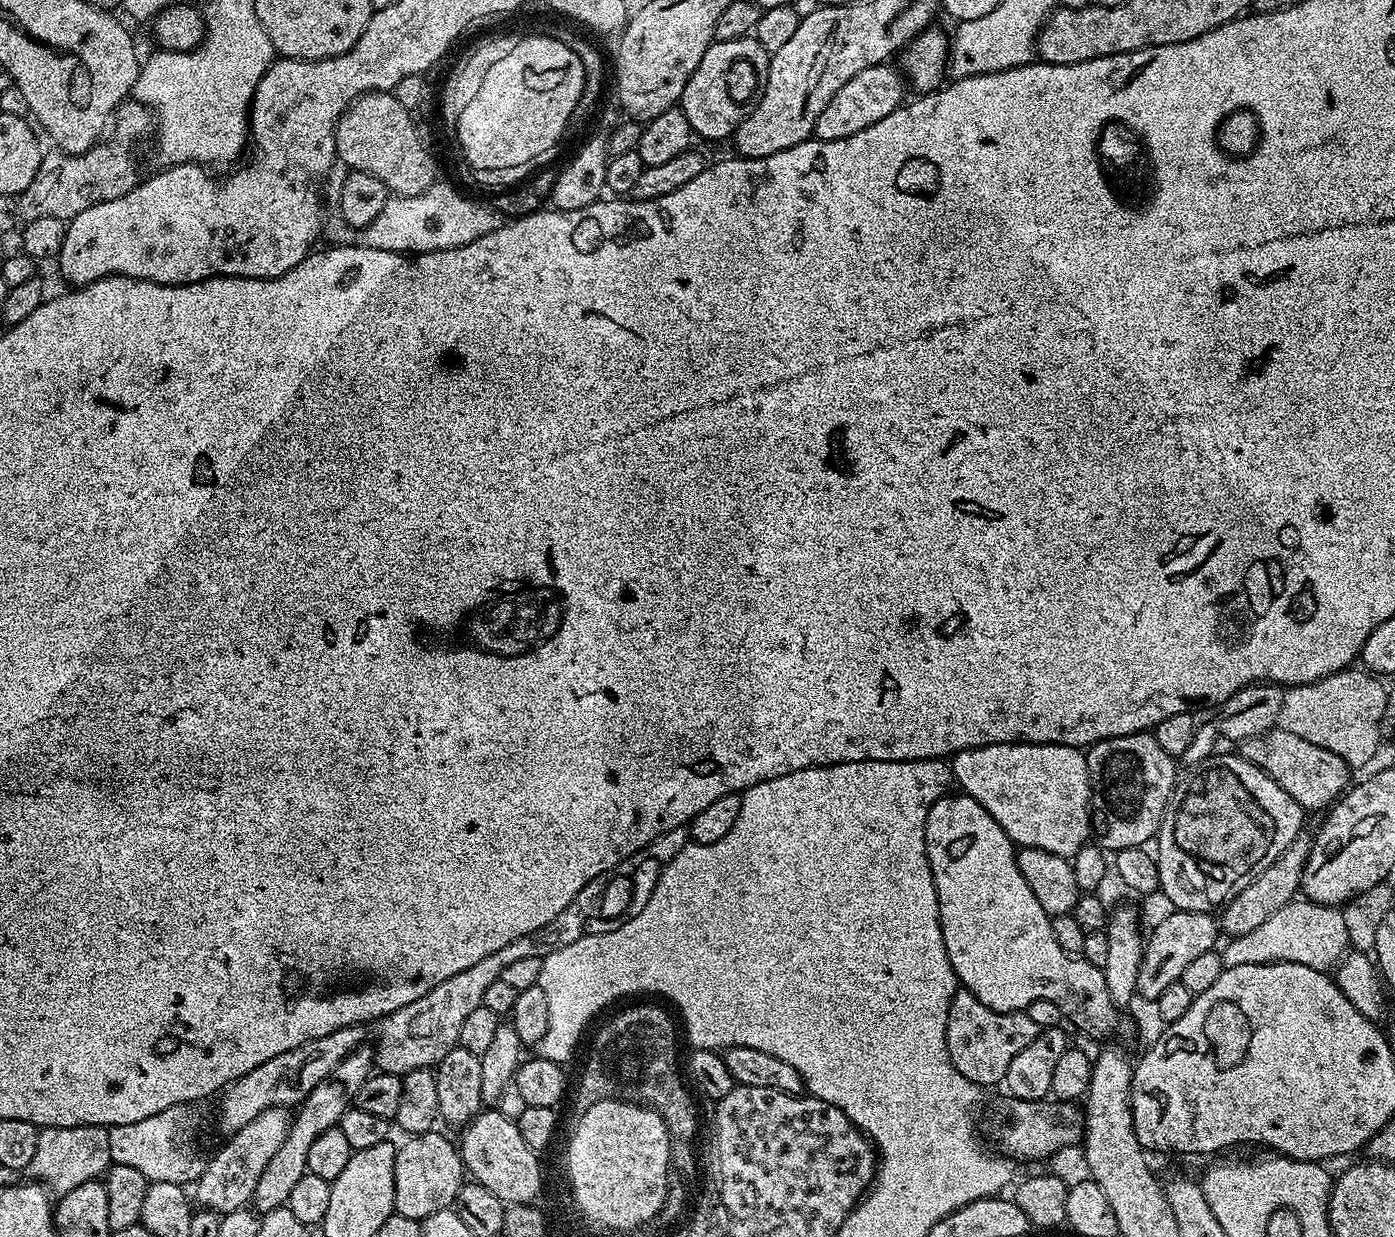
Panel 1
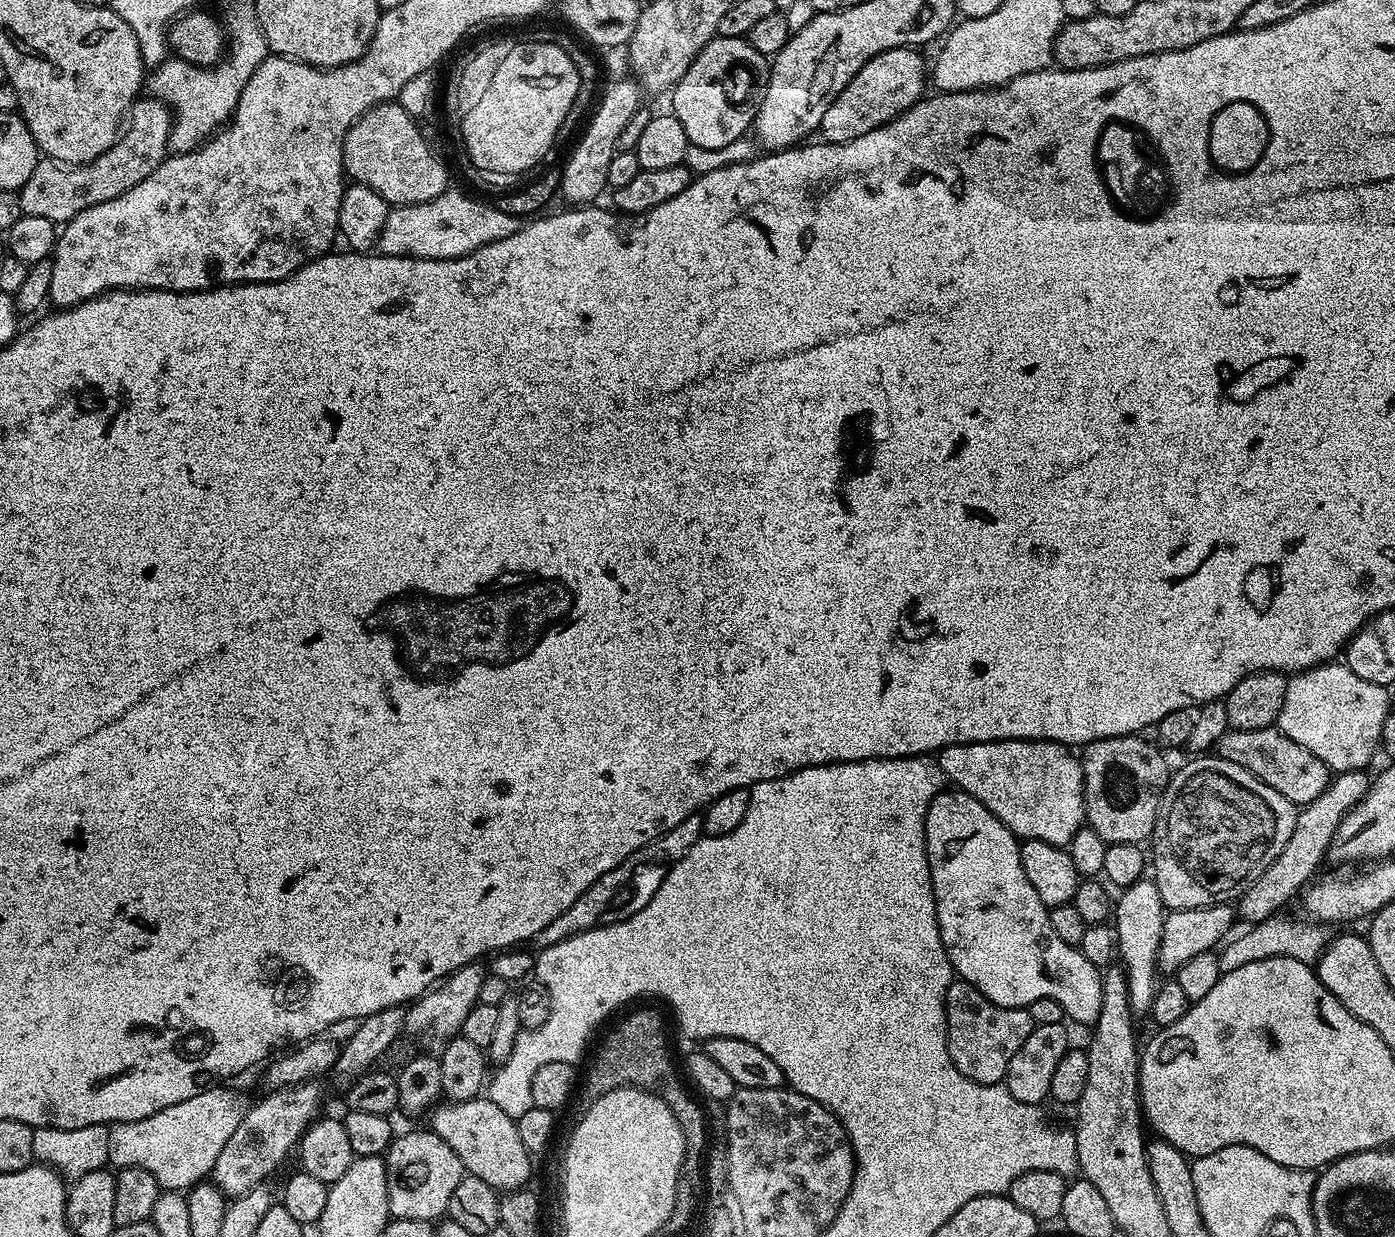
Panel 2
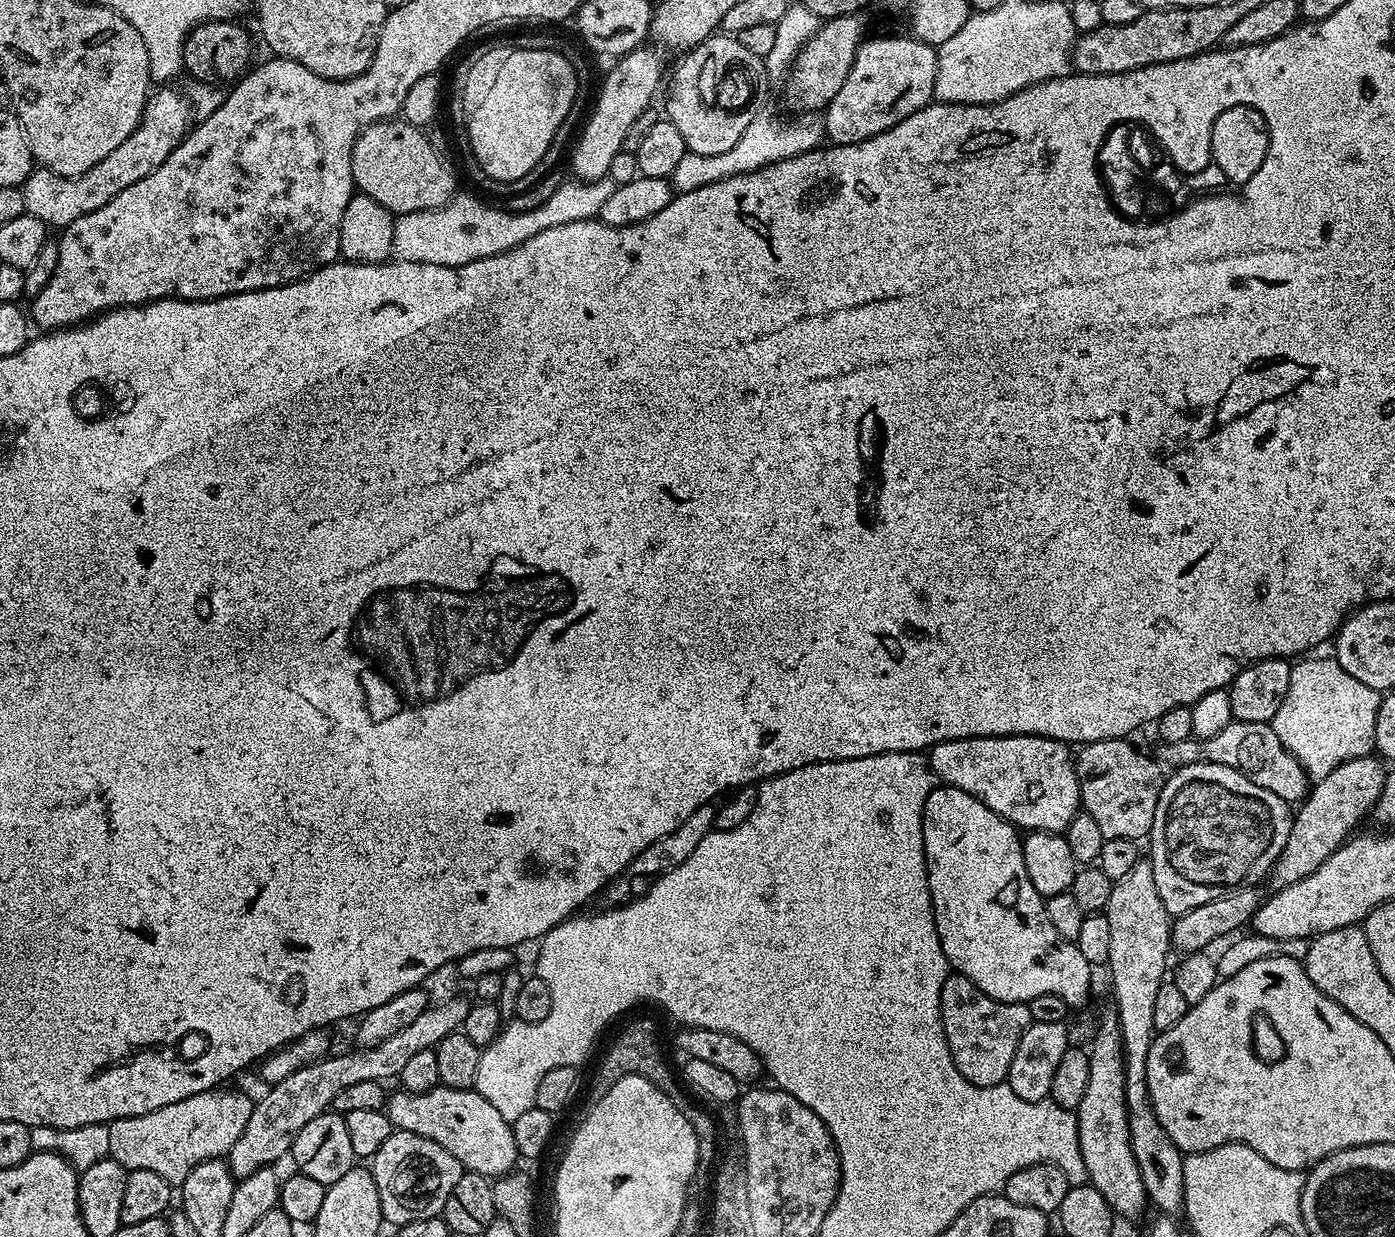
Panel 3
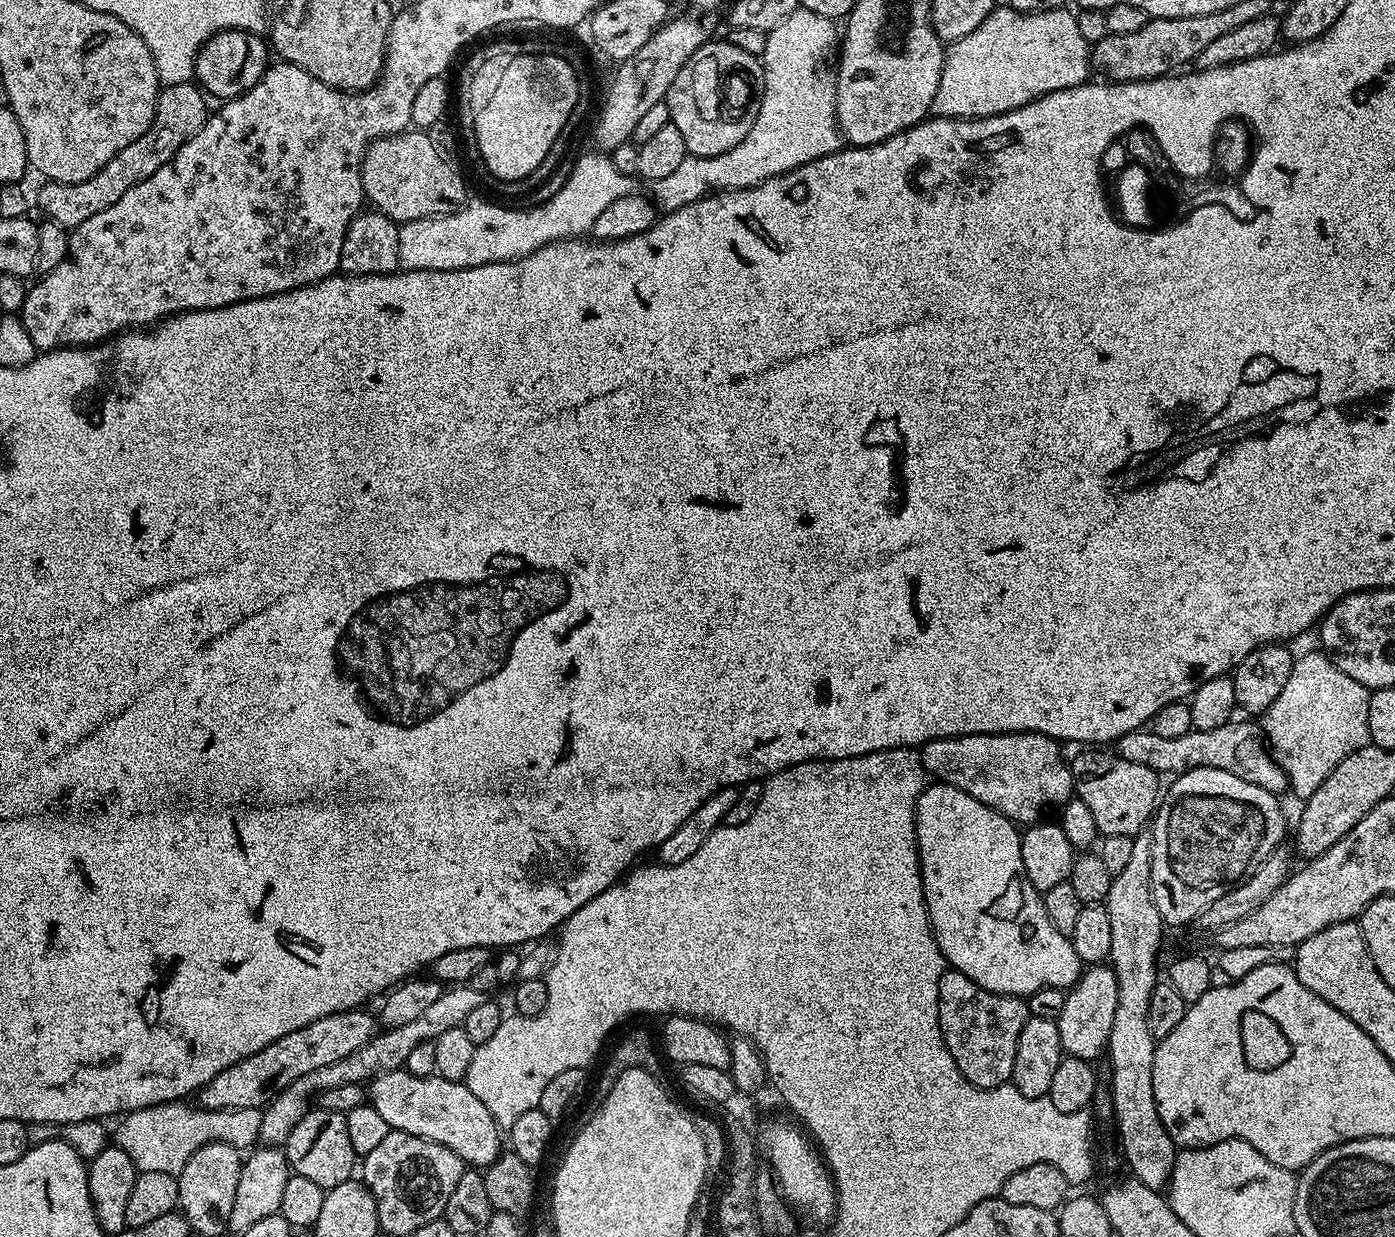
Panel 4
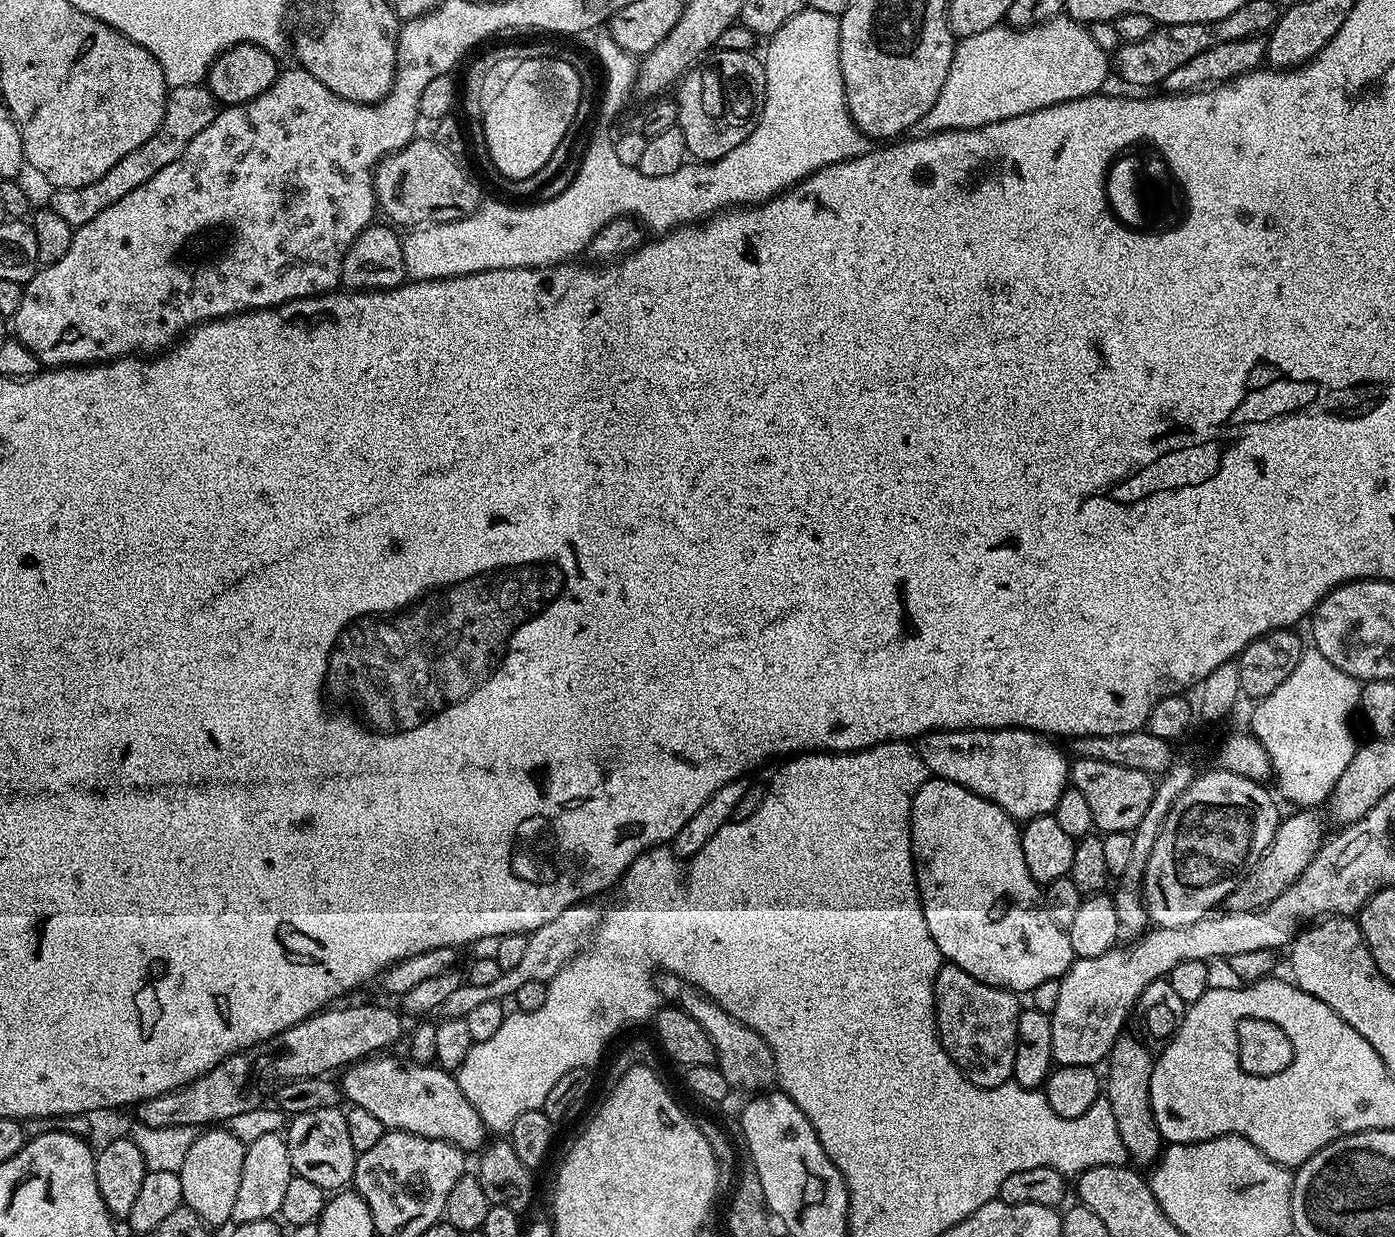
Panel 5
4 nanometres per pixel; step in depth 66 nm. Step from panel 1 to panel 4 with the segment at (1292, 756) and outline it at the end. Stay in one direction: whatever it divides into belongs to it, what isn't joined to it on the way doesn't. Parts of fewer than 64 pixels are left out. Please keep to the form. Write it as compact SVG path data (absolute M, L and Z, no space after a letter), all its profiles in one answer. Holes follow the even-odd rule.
M1238 720L1217 726L1214 730L1193 730L1182 734L1182 738L1162 738L1150 730L1131 732L1115 740L1114 751L1128 762L1138 762L1138 766L1146 766L1165 777L1168 775L1168 778L1178 777L1195 768L1213 768L1238 774L1238 778L1246 778L1246 782L1254 782L1254 786L1262 786L1262 790L1267 792L1287 793L1288 779L1282 766L1272 755L1261 725Z

